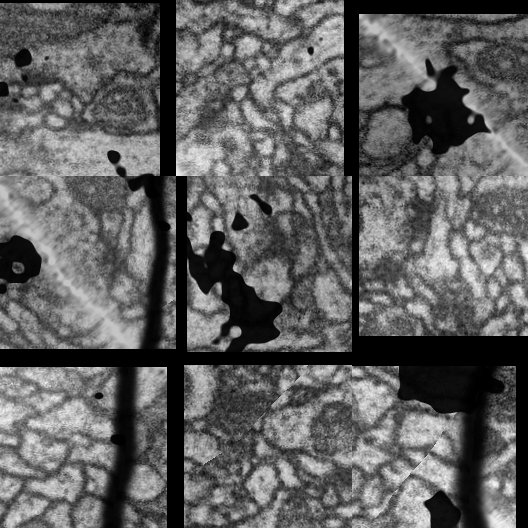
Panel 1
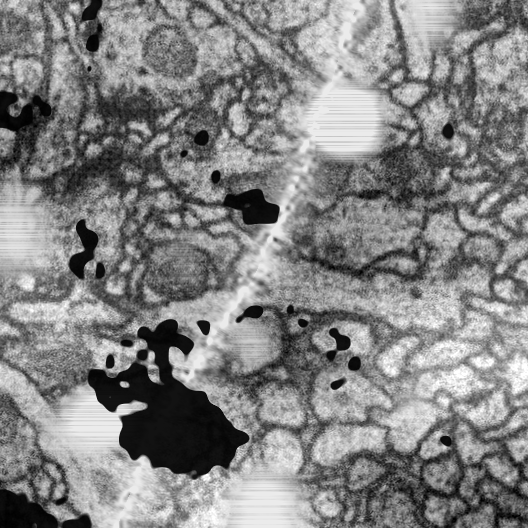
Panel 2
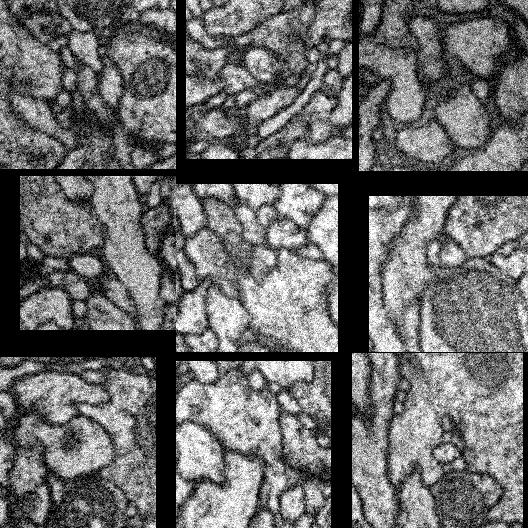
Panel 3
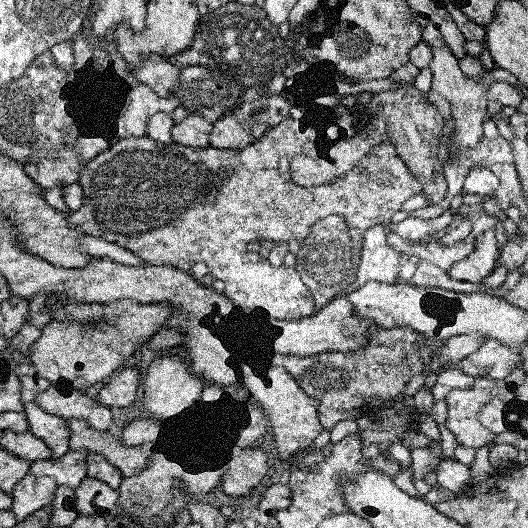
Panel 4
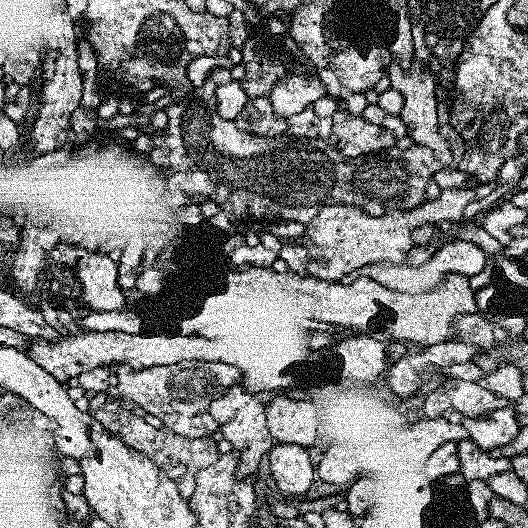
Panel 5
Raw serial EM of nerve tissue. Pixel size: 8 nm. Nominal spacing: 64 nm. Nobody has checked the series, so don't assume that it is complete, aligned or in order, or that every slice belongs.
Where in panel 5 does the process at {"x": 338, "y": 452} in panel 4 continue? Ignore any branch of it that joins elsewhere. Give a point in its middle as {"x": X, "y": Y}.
{"x": 225, "y": 509}

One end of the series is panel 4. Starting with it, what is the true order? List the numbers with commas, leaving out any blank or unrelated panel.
4, 3, 1, 5, 2

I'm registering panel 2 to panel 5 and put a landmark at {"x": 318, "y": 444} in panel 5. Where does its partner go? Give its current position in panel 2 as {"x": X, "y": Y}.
{"x": 310, "y": 429}

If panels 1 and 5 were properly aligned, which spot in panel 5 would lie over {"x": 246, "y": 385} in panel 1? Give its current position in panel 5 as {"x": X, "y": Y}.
{"x": 275, "y": 24}

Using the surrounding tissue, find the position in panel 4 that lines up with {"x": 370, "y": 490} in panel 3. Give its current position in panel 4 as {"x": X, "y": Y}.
{"x": 285, "y": 342}

